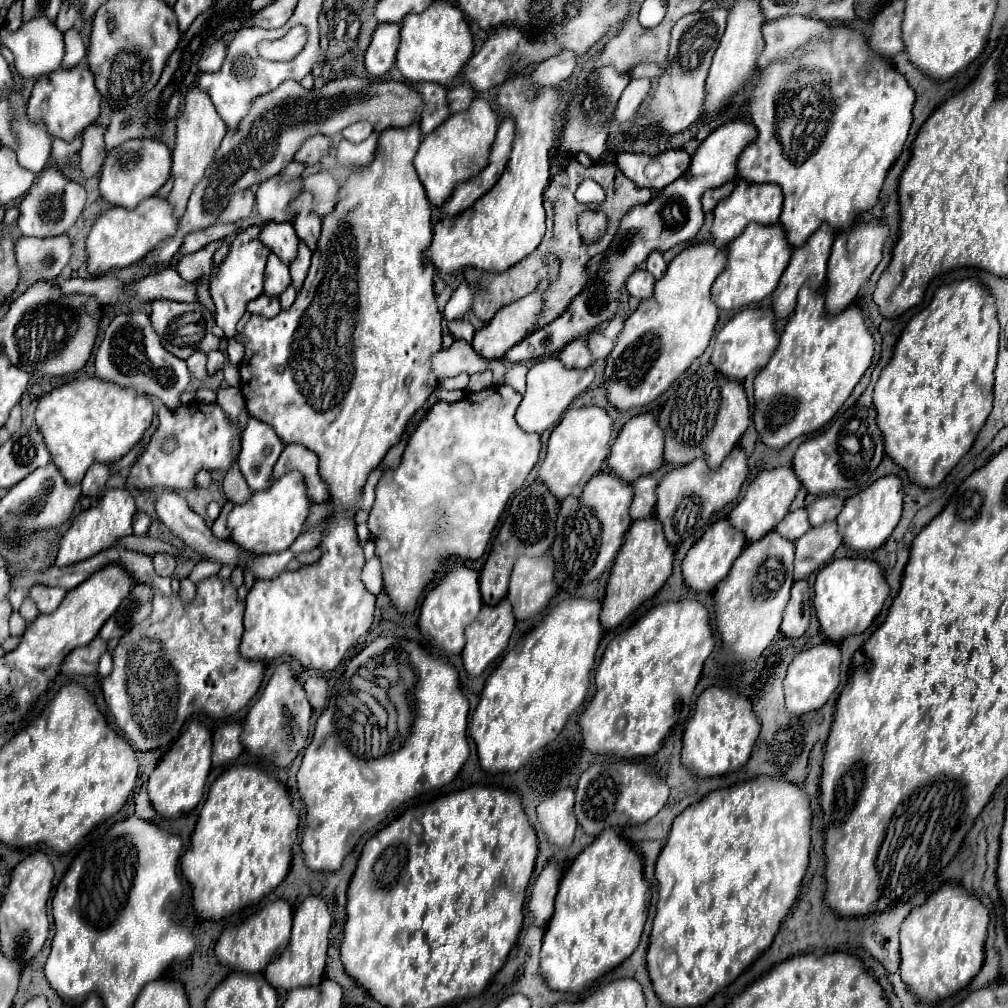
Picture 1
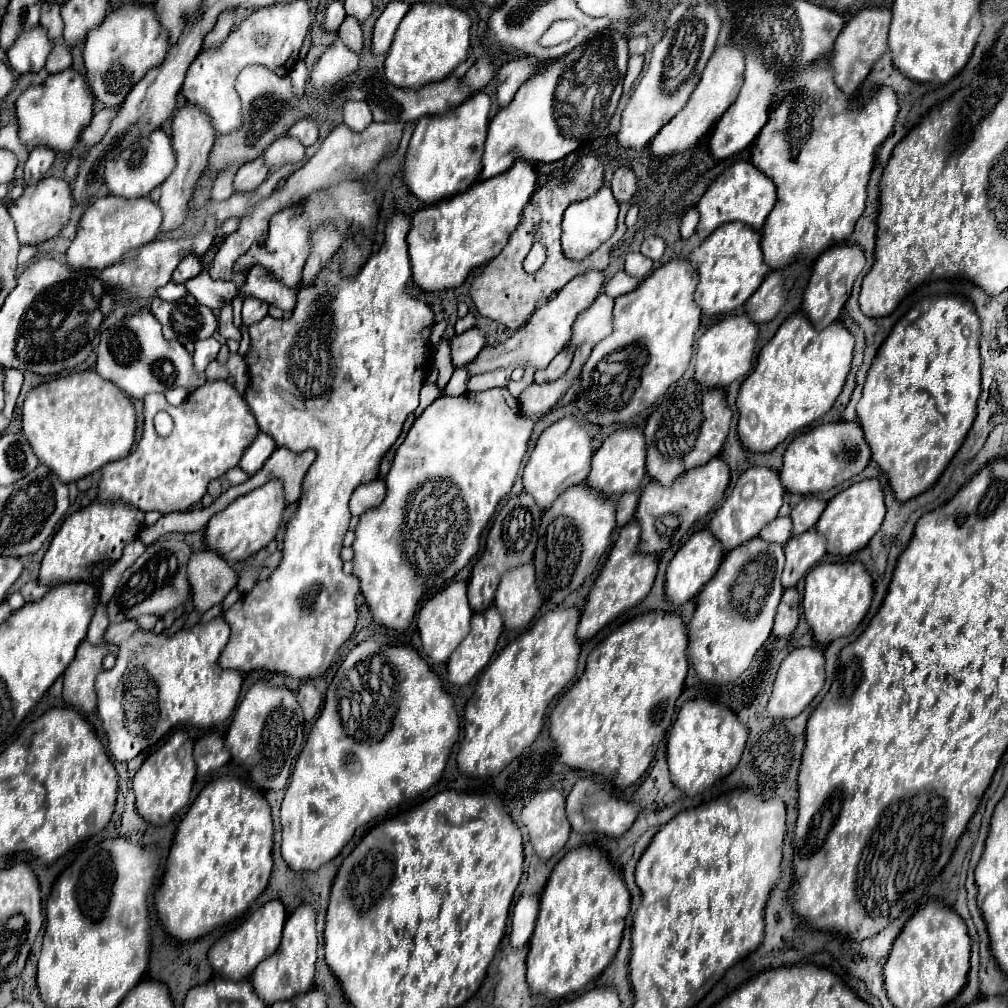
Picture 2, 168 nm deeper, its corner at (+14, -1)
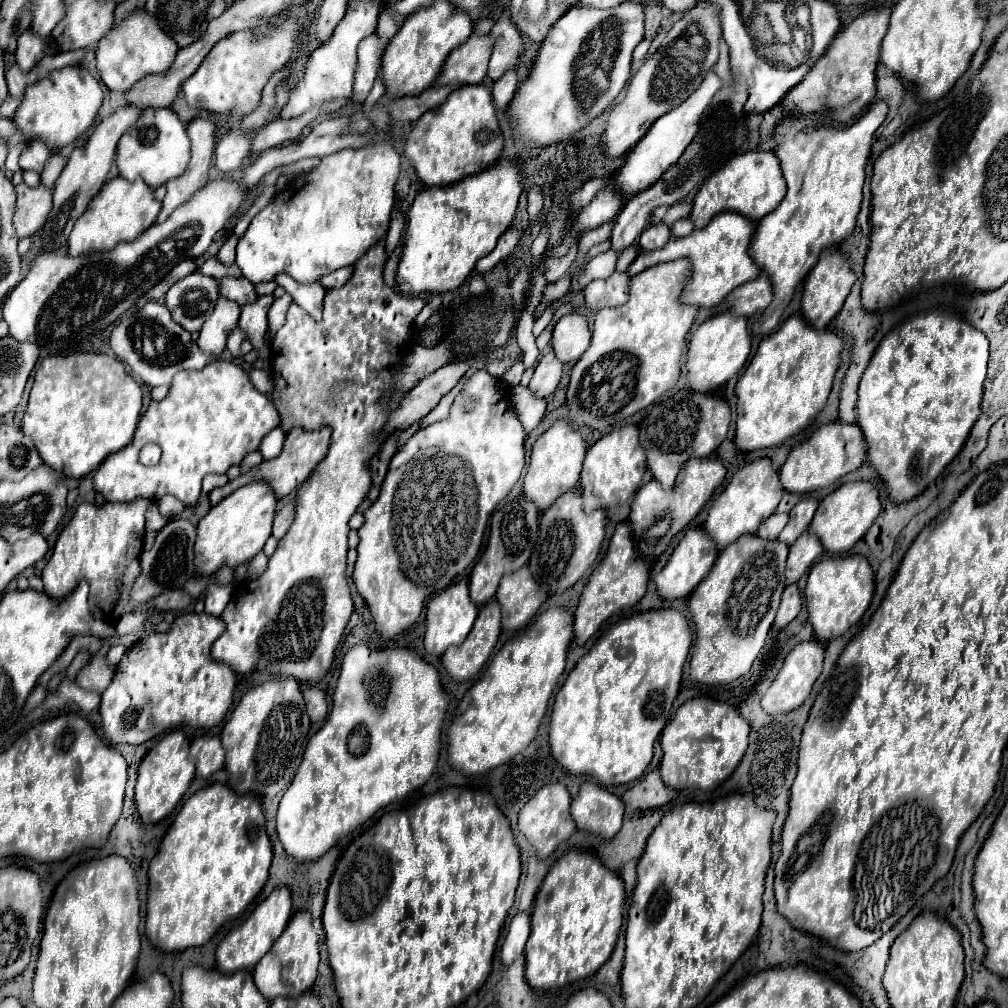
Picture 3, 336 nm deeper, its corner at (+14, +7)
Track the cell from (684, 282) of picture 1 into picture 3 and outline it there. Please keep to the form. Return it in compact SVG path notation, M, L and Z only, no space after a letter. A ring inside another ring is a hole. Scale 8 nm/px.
M680 258L674 262L664 262L632 278L630 300L616 308L602 308L594 316L594 334L590 348L582 354L570 374L566 404L570 410L570 420L578 426L588 426L594 430L604 430L616 422L636 414L638 410L650 406L658 396L670 390L680 376L680 362L686 348L686 334L692 328L698 308L686 306L678 300L684 284L690 276L690 260Z

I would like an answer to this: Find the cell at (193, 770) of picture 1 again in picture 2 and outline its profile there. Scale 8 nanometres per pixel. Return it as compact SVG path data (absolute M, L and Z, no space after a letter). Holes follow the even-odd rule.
M178 730L154 754L150 754L144 760L142 768L134 776L132 784L134 784L134 794L136 794L136 810L146 822L154 826L162 826L170 822L172 816L188 804L194 776L196 776L192 748L194 748L192 738L186 732Z

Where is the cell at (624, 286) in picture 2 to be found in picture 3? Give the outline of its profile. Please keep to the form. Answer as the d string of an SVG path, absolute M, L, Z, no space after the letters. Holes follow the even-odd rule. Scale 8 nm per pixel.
M722 212L720 216L714 216L714 220L702 230L692 230L684 238L672 238L664 248L658 248L654 252L640 252L638 258L632 262L632 266L628 268L628 272L630 276L636 276L644 272L646 268L656 266L660 262L670 262L676 258L690 258L692 276L690 276L690 282L684 286L680 300L684 304L712 308L720 304L734 288L754 280L760 274L758 264L748 254L752 234L754 234L754 224L746 220L746 216L736 214L736 212Z

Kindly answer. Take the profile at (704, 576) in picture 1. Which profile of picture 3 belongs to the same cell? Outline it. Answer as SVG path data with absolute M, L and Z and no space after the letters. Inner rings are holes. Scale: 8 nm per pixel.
M692 528L686 532L686 536L680 540L680 544L676 546L676 550L672 552L668 564L656 574L654 582L656 582L656 590L662 598L666 600L676 600L676 598L684 598L688 594L692 594L692 590L704 580L704 576L710 572L714 560L718 556L716 544L712 542L712 538L702 530L702 528Z

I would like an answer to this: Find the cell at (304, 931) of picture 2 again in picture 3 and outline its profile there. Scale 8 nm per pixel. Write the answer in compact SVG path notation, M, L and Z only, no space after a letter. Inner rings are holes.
M298 912L292 916L282 936L274 942L272 950L254 968L254 982L268 1000L278 996L298 996L312 988L318 974L318 962L318 934L312 928L312 916L310 912Z

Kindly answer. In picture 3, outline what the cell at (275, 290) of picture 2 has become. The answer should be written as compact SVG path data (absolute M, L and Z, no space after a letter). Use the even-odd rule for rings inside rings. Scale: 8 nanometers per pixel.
M278 274L274 280L310 316L314 316L314 318L320 318L322 316L322 300L326 296L326 288L322 288L322 284L300 284L292 276L286 276L286 274Z

